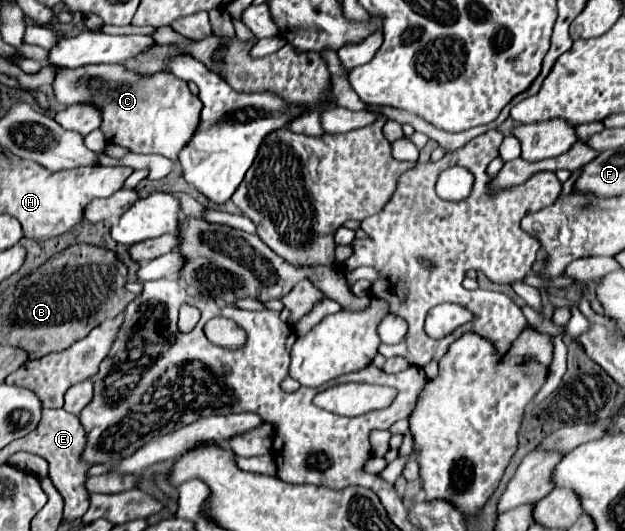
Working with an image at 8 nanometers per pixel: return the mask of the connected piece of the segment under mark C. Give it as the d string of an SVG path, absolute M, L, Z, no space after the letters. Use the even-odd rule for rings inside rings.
M89 65L79 69L61 69L57 73L57 79L53 83L55 99L63 105L77 105L77 103L89 103L95 107L101 107L102 123L101 131L105 133L105 139L113 145L121 145L133 153L157 153L167 159L177 159L179 151L191 141L193 133L199 125L201 115L201 101L195 97L187 83L177 79L171 73L157 73L153 77L141 79L135 73L125 71L121 65Z

